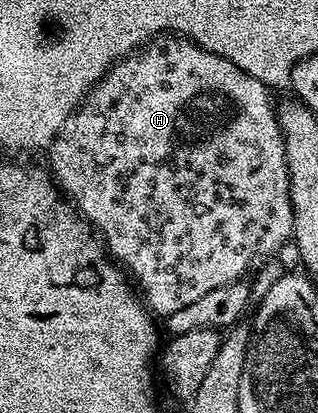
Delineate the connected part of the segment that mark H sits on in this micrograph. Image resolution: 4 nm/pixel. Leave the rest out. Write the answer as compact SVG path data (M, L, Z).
M165 33L149 39L143 47L137 47L132 54L119 59L84 96L75 115L64 124L51 147L47 148L47 166L57 188L67 196L71 206L95 228L115 262L126 268L153 316L167 317L214 289L239 284L243 280L240 278L255 265L256 259L274 254L284 242L292 239L294 213L290 201L288 166L285 163L284 135L280 132L276 107L268 95L271 95L270 88L265 83L258 81L258 77L250 77L250 73L238 69L238 65L234 65L226 57L218 57L202 49L183 35Z

